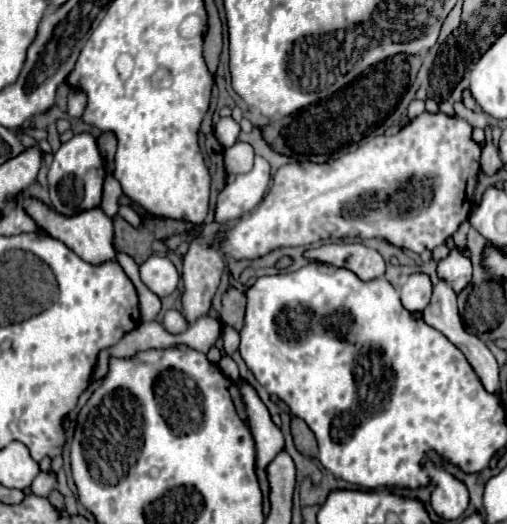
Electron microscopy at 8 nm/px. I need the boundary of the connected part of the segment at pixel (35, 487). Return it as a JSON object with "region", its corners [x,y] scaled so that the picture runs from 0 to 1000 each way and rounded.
{"region":[[[79,901],[67,912],[67,920],[59,927],[59,939],[71,943],[71,947],[95,947],[107,927],[110,927],[110,905],[103,905],[103,901]]]}

